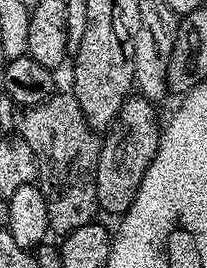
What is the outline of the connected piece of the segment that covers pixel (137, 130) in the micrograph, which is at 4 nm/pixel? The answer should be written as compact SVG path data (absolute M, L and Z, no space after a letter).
M131 94L120 106L120 114L105 129L101 137L102 149L98 155L98 168L94 171L98 207L115 216L121 216L134 201L136 190L158 149L160 120L155 101L146 100L141 94Z

